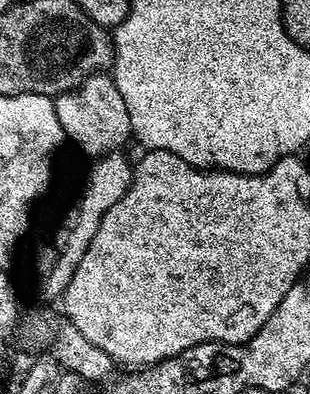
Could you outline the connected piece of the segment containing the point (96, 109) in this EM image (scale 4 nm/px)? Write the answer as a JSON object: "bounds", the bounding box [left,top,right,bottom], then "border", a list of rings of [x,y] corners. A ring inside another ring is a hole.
{"bounds":[54,72,132,159],"border":[[[107,72],[87,77],[73,92],[62,93],[55,98],[54,104],[65,138],[71,144],[73,141],[88,159],[119,150],[120,144],[126,139],[129,140],[132,131],[130,111],[126,111],[126,103],[122,103],[122,95],[118,95],[116,82]]]}

